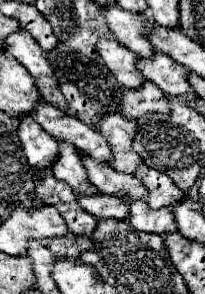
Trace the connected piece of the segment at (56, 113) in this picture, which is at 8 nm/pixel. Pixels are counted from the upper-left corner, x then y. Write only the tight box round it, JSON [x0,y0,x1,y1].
[33,101,113,161]

